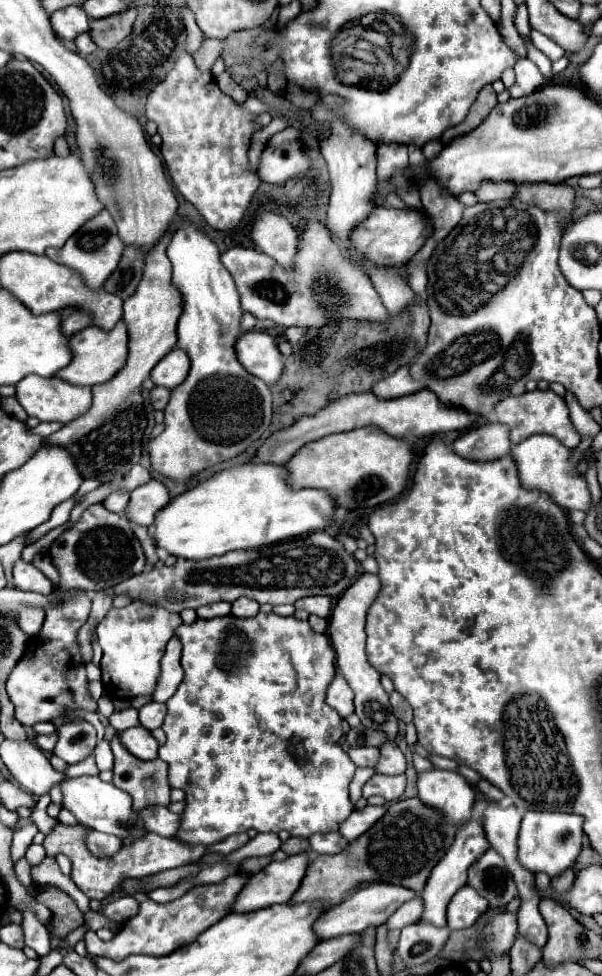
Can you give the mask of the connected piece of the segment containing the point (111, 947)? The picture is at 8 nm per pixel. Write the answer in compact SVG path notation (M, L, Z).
M233 874L221 884L197 886L195 890L189 890L185 896L167 904L145 900L141 902L141 912L135 918L127 920L121 930L113 936L113 940L102 941L93 931L93 942L88 944L88 948L86 945L87 953L101 953L101 956L107 956L111 960L123 960L131 954L171 954L177 948L191 944L203 930L207 930L211 924L219 922L225 914L229 914L229 908L235 902L235 896L241 886L245 886L245 882L245 876Z

